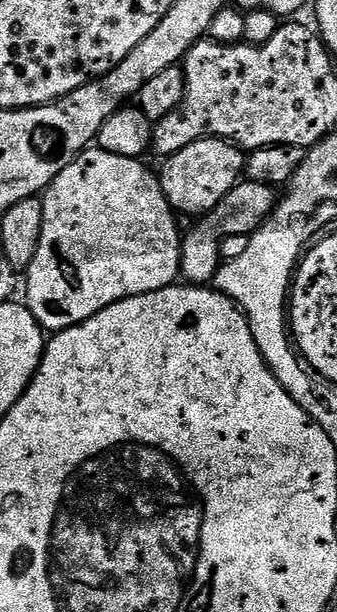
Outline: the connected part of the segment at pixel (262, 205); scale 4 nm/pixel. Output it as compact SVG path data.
M248 178L242 179L236 184L215 206L207 216L202 216L196 221L197 224L190 232L184 233L181 242L181 276L184 283L190 286L209 286L213 283L213 276L221 267L221 244L232 236L250 237L260 227L276 207L279 196L275 194L274 185L255 182Z

